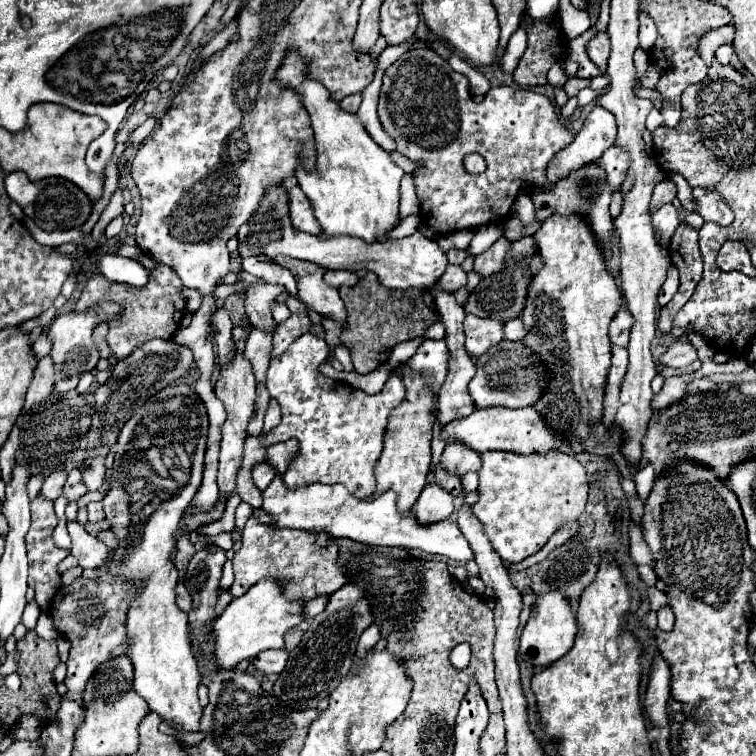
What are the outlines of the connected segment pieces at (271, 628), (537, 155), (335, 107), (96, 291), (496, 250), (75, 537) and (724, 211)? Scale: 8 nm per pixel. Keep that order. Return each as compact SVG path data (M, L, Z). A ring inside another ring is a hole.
M262 580L258 584L254 584L244 596L234 598L226 610L216 618L212 634L214 634L214 660L218 662L220 668L224 670L232 670L236 668L238 662L242 660L250 660L252 656L270 650L270 648L284 648L284 632L296 624L302 622L300 614L302 614L304 604L296 604L290 600L284 600L282 592L280 592L280 584L276 584L276 580Z
M428 46L422 50L408 50L384 72L378 100L378 118L382 128L394 138L396 150L416 164L414 180L420 200L420 220L440 236L490 224L502 226L524 186L526 190L538 192L552 190L554 184L548 182L546 168L552 158L576 138L572 124L562 122L558 108L544 94L518 86L498 86L494 88L494 94L486 94L486 100L476 104L468 90L468 78L454 72L450 64ZM472 152L486 160L486 172L466 172L462 160Z
M288 52L284 64L278 68L278 80L284 86L292 86L302 94L302 104L310 114L314 140L316 140L316 168L312 172L306 172L304 168L298 168L296 178L302 192L308 196L314 216L322 228L322 238L334 238L334 236L354 236L368 244L380 242L388 238L388 234L398 226L400 222L400 180L404 176L404 170L398 168L386 150L382 150L364 130L356 114L344 112L338 102L330 100L328 90L314 80L308 80L304 76L306 60L296 56L296 52Z
M156 262L154 270L148 270L148 284L146 286L130 286L122 282L110 282L102 274L92 274L82 290L80 300L74 304L74 312L88 312L100 302L114 302L122 306L122 312L118 318L110 320L110 336L108 336L108 346L114 352L116 358L128 356L136 344L148 342L152 338L164 338L170 340L174 332L180 326L180 316L184 314L186 302L182 296L182 280L174 272L174 268Z
M498 238L490 248L488 252L482 252L478 256L474 256L474 270L480 272L482 278L488 278L500 270L504 270L506 266L506 256L512 248L512 242L508 238Z
M68 522L68 532L72 538L70 554L78 560L78 564L86 568L98 568L108 560L108 548L98 538L90 536L78 522Z
M692 188L692 196L694 196L696 212L706 222L714 222L718 226L730 226L732 224L732 220L734 220L732 210L714 192L708 192L704 188Z

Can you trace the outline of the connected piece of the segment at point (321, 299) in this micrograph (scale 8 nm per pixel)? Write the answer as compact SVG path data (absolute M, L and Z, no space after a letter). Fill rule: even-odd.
M256 256L258 260L272 260L274 264L280 264L284 268L288 268L298 284L298 298L314 312L318 312L320 316L326 316L334 322L346 322L346 306L338 294L336 288L324 284L322 274L324 270L318 264L308 264L304 260L294 260L288 256L276 256L276 258L268 258L268 256Z

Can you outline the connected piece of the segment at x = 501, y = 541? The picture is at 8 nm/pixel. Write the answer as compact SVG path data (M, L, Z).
M484 452L478 478L478 502L472 506L472 514L482 522L484 534L506 564L536 554L562 524L578 520L586 506L586 470L570 454Z

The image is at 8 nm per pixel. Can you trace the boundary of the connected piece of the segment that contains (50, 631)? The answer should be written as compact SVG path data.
M42 612L40 618L38 618L38 624L36 624L36 634L40 638L46 638L46 640L56 640L56 632L54 632L54 626L52 626L52 618L48 612Z

